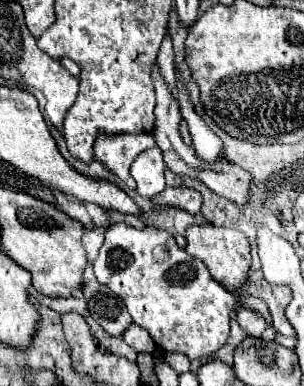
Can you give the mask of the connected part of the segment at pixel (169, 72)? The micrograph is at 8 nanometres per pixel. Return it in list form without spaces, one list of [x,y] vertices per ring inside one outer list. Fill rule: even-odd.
[[[165,34],[165,40],[163,40],[159,56],[157,56],[157,64],[161,68],[161,74],[165,76],[165,82],[169,84],[169,88],[173,92],[173,98],[177,98],[175,74],[173,74],[173,46],[171,46],[171,40],[169,40],[169,34]]]

